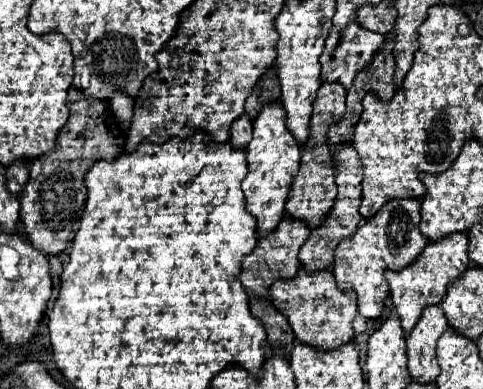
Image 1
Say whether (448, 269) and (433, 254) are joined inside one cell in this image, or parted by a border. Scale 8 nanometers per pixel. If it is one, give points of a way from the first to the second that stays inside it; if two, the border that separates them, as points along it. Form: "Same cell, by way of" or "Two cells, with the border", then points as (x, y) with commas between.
Same cell, by way of (438, 264)

